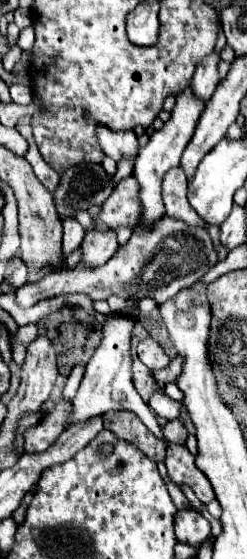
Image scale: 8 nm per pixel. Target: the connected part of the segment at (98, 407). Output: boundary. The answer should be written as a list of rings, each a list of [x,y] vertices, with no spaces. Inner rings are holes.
[[[109,314],[107,324],[103,326],[103,340],[101,346],[95,350],[93,358],[89,360],[87,368],[85,368],[85,376],[81,380],[81,386],[77,390],[77,396],[71,400],[73,404],[73,412],[71,418],[67,420],[65,428],[73,426],[73,424],[81,424],[87,422],[89,418],[101,416],[109,410],[131,410],[135,412],[141,422],[157,436],[163,440],[163,432],[161,426],[157,422],[157,416],[151,414],[149,406],[143,402],[143,398],[137,394],[133,380],[131,380],[131,354],[129,354],[129,346],[131,346],[131,332],[133,332],[133,322],[127,320],[125,316],[117,316],[117,314]]]

